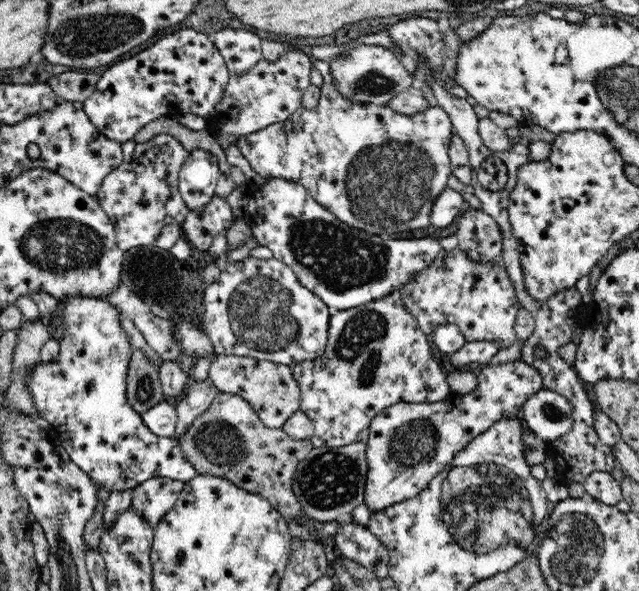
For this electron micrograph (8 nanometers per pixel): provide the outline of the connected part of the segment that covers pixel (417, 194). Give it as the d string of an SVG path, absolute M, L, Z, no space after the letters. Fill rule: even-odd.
M313 59L312 62L313 66L318 69L323 77L323 83L319 86L320 97L317 106L314 109L304 109L301 107L284 121L267 125L254 133L238 136L235 145L238 146L240 153L246 158L250 167L262 178L277 177L302 184L322 207L325 207L340 221L358 228L360 231L383 238L391 238L401 234L415 236L421 233L430 233L433 229L430 213L432 213L434 203L436 203L436 200L440 197L440 193L448 187L448 177L453 174L451 157L449 156L449 145L454 133L452 120L450 120L448 112L444 111L444 109L438 105L429 106L428 109L409 116L396 113L390 106L356 105L338 93L338 90L333 84L333 77L330 75L329 63L315 59Z

